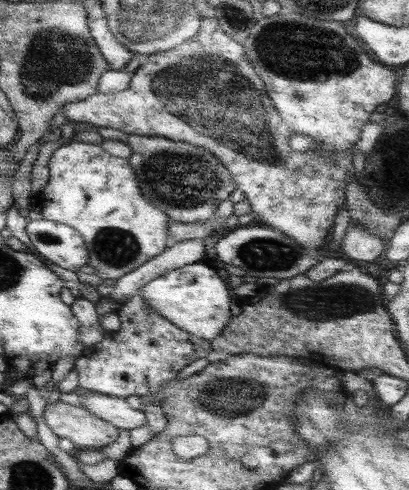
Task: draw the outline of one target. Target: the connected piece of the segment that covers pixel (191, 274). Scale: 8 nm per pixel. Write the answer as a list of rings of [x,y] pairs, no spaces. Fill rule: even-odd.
[[[203,261],[176,268],[154,278],[140,289],[140,294],[154,312],[188,334],[208,341],[214,340],[233,317],[230,313],[233,294],[229,284],[220,278],[213,267]]]

